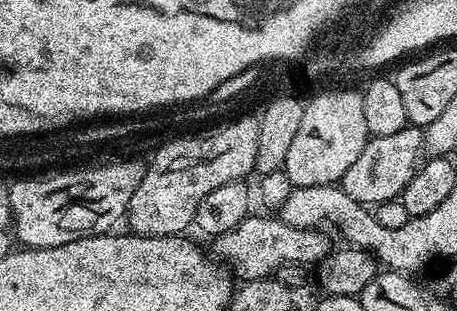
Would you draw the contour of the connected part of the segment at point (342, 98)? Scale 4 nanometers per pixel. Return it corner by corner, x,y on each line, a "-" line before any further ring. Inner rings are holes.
325,90
304,103
303,121
299,123
283,167
291,184
311,188
340,183
343,172
355,164
371,135
363,112
363,93
357,90

